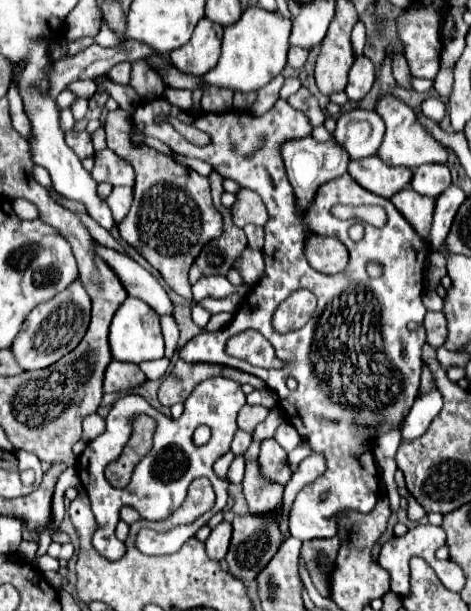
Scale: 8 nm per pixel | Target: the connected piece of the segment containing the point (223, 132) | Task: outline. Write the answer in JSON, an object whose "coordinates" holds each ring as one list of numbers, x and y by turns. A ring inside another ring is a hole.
{"coordinates":[[155,98,155,100,143,100,137,104,135,114,133,114,133,124,135,122,143,122,145,130,137,132,133,128,133,138,135,144,141,144,143,138,153,136,159,138,161,142,165,142,167,146,171,146,177,154,183,156,191,156,191,158,201,158,207,164,213,166,213,170,217,170,223,178,233,178,235,182,239,182,243,188,251,188,255,190,263,204,269,210,269,222,265,224,265,246,263,246,263,258,265,258,265,274,263,278,253,286,253,290,249,292,245,304,239,308,239,314,235,312,233,320,219,332,203,332,195,338,191,338,187,342,187,346,181,348,181,358,185,362,213,362,213,364,223,364,223,366,231,366,237,370,243,370,247,374,253,374,257,378,261,378,277,396,279,396,279,404,283,406,289,422,297,428,299,436,303,440,307,440,315,452,321,452,327,460,327,472,323,476,319,476,311,486,305,486,295,502,293,502,293,512,289,518,289,530,291,536,299,538,299,540,315,540,315,538,333,538,337,534,337,520,335,516,339,512,371,512,373,506,377,504,377,492,379,492,379,476,377,476,377,466,375,466,375,458,369,452,369,442,363,438,355,438,351,424,363,424,363,426,377,426,379,434,385,434,387,430,391,430,393,426,397,426,407,412,411,410,415,396,419,392,419,378,421,378,421,350,425,346,425,326,423,326,423,318,425,318,425,306,421,302,421,290,423,290,423,260,427,252,421,250,429,250,427,242,413,230,413,226,409,226,409,222,403,218,403,214,391,204,391,200,381,198,369,190,365,190,363,186,359,186,349,174,343,174,341,178,335,178,331,182,325,182,315,198,315,204,311,206,311,210,299,218,295,214,295,196,293,196,293,188,287,180,285,174,285,166,283,166,283,158,281,158,281,146,287,140,295,140,295,138,303,138,311,135,313,126,309,122,309,118,291,108,285,100,277,100,275,106,261,114,261,116,253,116,247,110,229,110,225,114,213,114,213,112,203,112,203,114,189,114,183,110,177,110,175,106,171,106,165,98],[161,114,169,114,173,118,179,118,185,124,195,126,197,130,203,130,209,134,211,142,205,146,195,146,191,142,187,142,167,120,157,124,157,118],[333,204,351,204,351,206,381,206,387,212,387,224,383,228,375,228,359,218,349,218,349,220,337,220,331,216,331,206],[351,224,363,224,365,228,365,236,359,242,353,242,347,232,343,232,343,228,349,230],[311,230,315,234,323,234,323,236,337,236,347,248,349,248,349,264,345,268,345,272,335,274,335,276,325,276,315,272,307,260,303,260,303,232],[367,262,377,262,383,266,383,274,379,278,369,278,365,272,365,264],[293,290,311,290,317,296,317,308,315,314,311,316,311,320,297,332,289,332,289,334,281,334,275,336,275,328,271,324,271,316,277,310,277,306,281,304,281,298,287,298,293,294],[229,328,255,328,257,332,261,332,265,338,271,340,277,358,285,360,289,366,283,370,265,370,259,366,249,366,249,362,233,358,227,354,225,350,225,342,229,338],[287,378,295,378,297,380,297,388,289,390,285,386],[355,450,359,450,359,458,353,454],[327,492,327,498,321,498,321,494]]}

